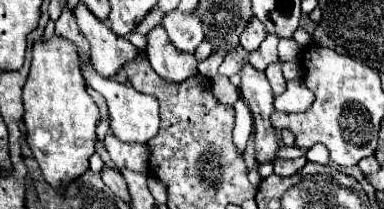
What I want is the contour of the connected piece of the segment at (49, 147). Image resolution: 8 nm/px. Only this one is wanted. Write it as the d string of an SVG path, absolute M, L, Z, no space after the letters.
M54 35L52 39L34 41L32 65L24 85L24 125L28 133L28 145L42 169L44 179L52 187L62 187L70 183L72 177L82 175L88 169L88 159L94 153L96 123L98 123L98 107L86 93L86 81L80 73L80 59L72 41L58 35Z

